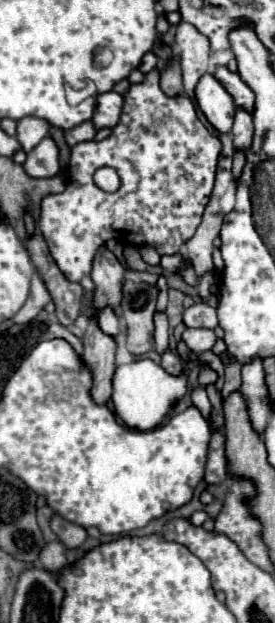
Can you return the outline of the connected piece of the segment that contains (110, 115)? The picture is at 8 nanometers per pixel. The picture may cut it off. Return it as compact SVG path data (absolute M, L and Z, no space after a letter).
M104 92L96 96L96 110L92 116L92 124L96 130L114 128L120 120L122 112L122 96L116 92Z

